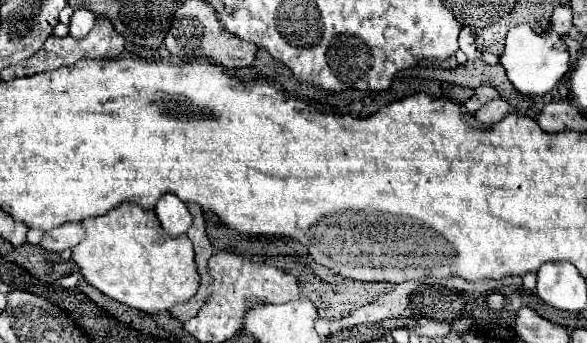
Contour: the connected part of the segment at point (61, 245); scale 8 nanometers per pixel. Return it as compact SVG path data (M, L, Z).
M68 222L68 224L62 224L62 226L46 232L40 242L40 248L48 250L48 252L62 252L66 248L74 248L82 238L84 238L82 226Z

